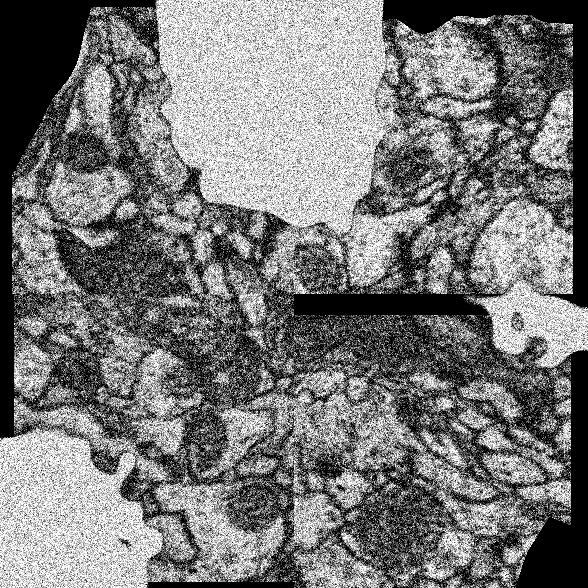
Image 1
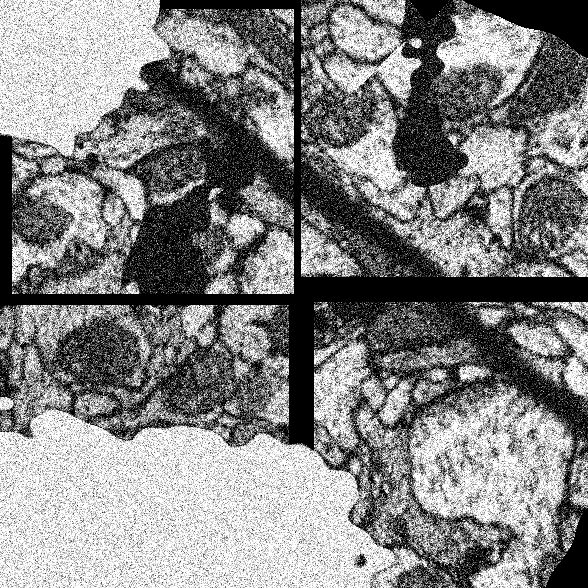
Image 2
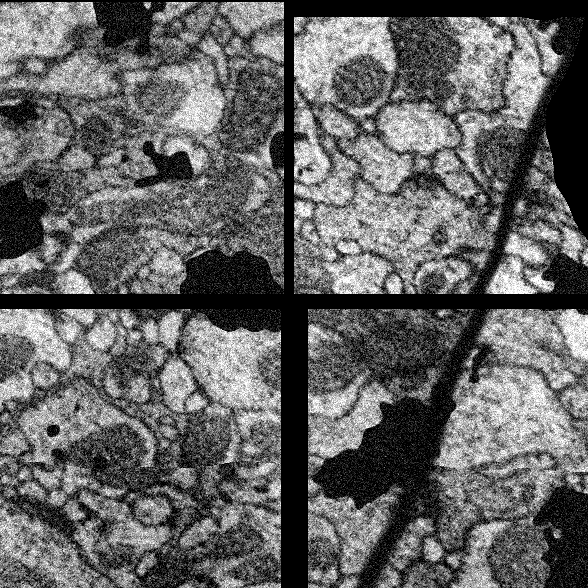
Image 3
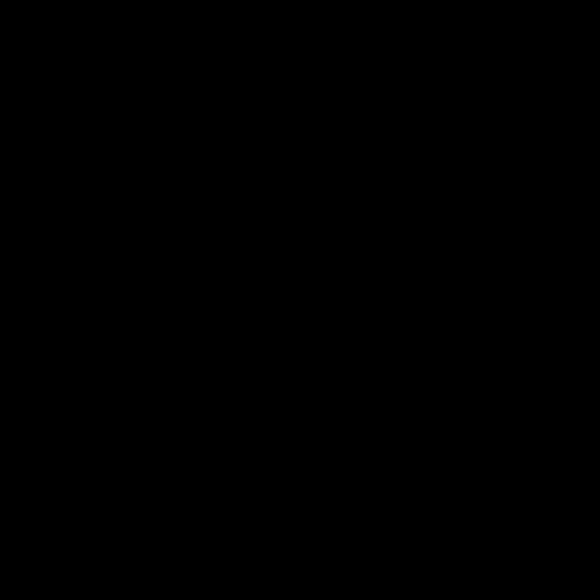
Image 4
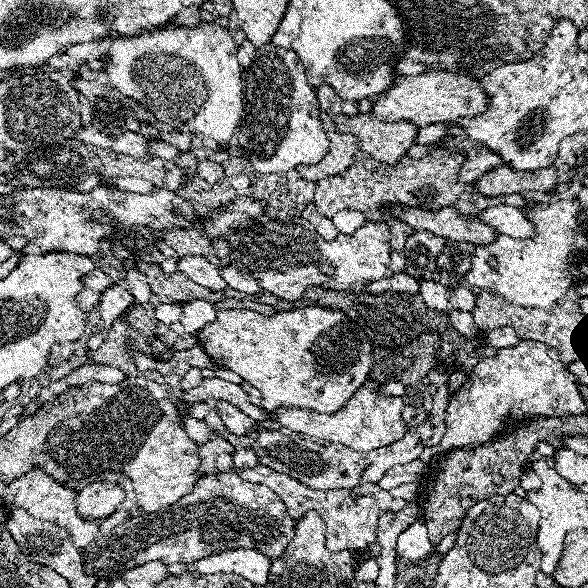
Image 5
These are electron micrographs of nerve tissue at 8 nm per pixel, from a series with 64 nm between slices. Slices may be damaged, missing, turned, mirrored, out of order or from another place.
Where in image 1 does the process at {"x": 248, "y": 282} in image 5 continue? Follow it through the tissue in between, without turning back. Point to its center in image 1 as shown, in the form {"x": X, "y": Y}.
{"x": 253, "y": 302}

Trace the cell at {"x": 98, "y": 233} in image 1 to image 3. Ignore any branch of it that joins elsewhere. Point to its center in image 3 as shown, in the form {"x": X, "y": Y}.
{"x": 74, "y": 288}

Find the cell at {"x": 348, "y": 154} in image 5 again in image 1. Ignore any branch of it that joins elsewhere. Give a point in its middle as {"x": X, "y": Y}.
{"x": 286, "y": 408}

